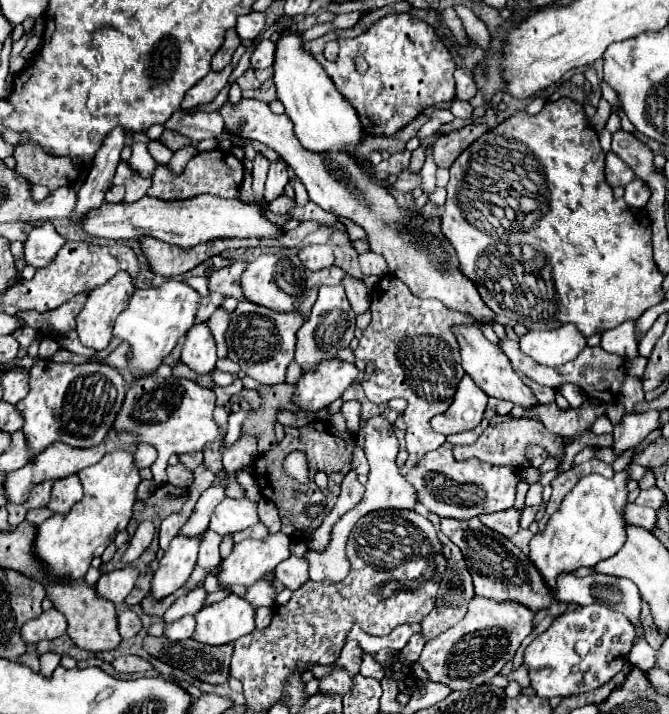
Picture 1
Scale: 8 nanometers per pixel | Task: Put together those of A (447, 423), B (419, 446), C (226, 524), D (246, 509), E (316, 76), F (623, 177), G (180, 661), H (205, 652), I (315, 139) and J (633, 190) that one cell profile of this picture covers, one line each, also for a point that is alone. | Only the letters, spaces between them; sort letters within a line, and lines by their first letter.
A
B
C D
E I
F
G H
J

